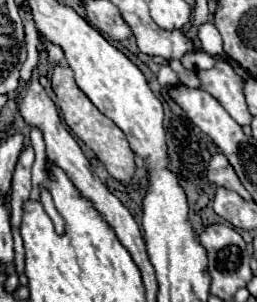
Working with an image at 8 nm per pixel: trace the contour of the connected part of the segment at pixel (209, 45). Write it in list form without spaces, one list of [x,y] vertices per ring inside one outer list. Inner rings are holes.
[[[207,21],[205,25],[199,27],[199,39],[203,43],[205,53],[215,55],[215,57],[225,57],[225,51],[223,51],[223,45],[221,45],[221,35],[211,21]]]

